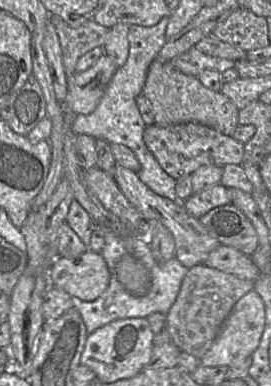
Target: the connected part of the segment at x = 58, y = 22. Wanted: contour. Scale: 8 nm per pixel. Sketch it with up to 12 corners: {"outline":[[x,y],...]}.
{"outline":[[50,16],[67,78],[78,60],[102,48],[109,28],[88,20],[77,28]]}

